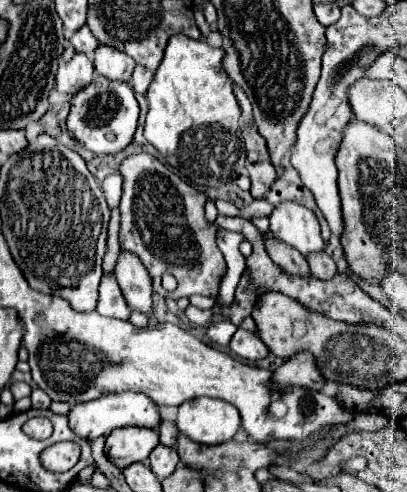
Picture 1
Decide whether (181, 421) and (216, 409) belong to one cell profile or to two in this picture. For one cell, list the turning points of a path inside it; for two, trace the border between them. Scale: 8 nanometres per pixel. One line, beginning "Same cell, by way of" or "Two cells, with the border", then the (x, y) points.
Same cell, by way of (188, 425)

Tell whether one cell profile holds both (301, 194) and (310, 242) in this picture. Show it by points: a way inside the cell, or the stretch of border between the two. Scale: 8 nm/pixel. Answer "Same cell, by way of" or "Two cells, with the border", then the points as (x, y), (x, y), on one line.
Two cells, with the border (275, 207), (283, 204), (285, 201), (297, 201), (298, 204), (309, 208), (314, 212), (320, 223), (321, 235), (325, 241)

